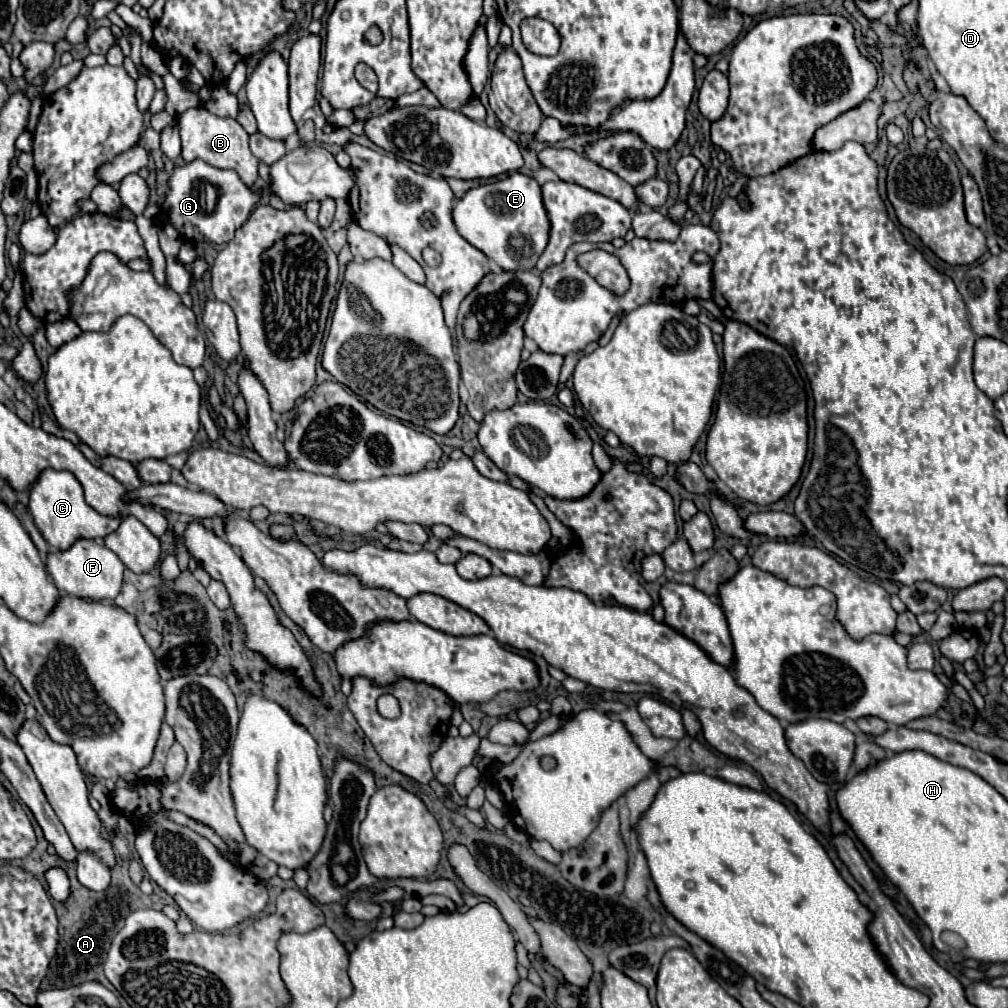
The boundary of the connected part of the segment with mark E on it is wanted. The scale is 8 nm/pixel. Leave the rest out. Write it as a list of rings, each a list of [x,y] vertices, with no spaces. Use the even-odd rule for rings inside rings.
[[[520,172],[472,188],[456,202],[452,216],[460,236],[506,272],[532,270],[550,238],[550,220],[542,202],[540,184]]]

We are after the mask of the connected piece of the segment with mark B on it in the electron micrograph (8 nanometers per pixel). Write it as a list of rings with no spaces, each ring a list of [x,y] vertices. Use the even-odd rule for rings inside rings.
[[[190,108],[184,114],[176,118],[180,126],[180,136],[182,136],[182,158],[184,162],[192,162],[194,158],[204,160],[210,166],[218,168],[232,168],[238,172],[242,182],[246,186],[254,186],[258,180],[258,160],[250,152],[248,146],[248,134],[246,130],[232,118],[218,118],[210,114],[206,108]]]

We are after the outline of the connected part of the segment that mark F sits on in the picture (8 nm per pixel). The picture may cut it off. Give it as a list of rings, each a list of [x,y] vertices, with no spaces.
[[[76,540],[76,544],[58,554],[48,554],[46,570],[50,578],[54,580],[56,588],[72,598],[102,602],[102,600],[114,600],[124,584],[124,562],[110,552],[102,542],[98,540]]]

